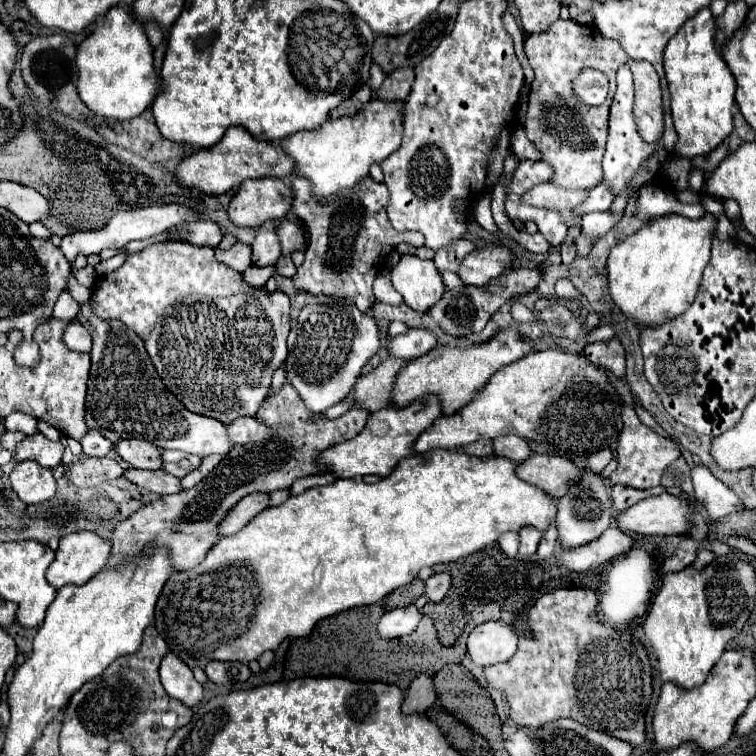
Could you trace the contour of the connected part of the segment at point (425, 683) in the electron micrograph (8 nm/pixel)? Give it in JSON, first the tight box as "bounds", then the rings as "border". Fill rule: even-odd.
{"bounds":[402,673,436,715],"border":[[[422,673],[418,679],[412,681],[406,699],[402,703],[402,713],[404,715],[414,715],[414,713],[426,713],[436,701],[436,693],[432,689],[432,677],[428,673]]]}

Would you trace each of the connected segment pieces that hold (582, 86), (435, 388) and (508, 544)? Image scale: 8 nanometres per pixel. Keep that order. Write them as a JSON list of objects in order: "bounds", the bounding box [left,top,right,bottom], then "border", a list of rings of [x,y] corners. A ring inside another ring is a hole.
[{"bounds":[574,69,608,105],"border":[[[584,69],[574,81],[574,93],[586,105],[602,105],[608,95],[608,79],[600,71]]]},{"bounds":[390,327,532,417],"border":[[[506,327],[496,333],[490,341],[482,345],[472,345],[468,349],[458,349],[458,347],[434,347],[428,355],[418,357],[414,361],[408,361],[406,367],[396,375],[390,401],[394,407],[402,409],[412,405],[418,399],[424,399],[426,395],[436,395],[442,405],[442,417],[454,415],[460,407],[464,407],[472,395],[486,385],[486,381],[504,365],[510,365],[524,355],[532,351],[532,345],[520,337],[518,331]]]},{"bounds":[500,533,518,559],"border":[[[504,533],[502,537],[500,537],[500,549],[510,557],[510,559],[514,559],[516,555],[518,555],[518,535],[516,533]]]}]

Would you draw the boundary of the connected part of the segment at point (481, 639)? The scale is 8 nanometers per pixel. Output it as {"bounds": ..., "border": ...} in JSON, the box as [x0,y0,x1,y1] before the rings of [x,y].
{"bounds":[468,621,518,667],"border":[[[488,621],[478,625],[468,637],[468,657],[474,665],[490,667],[514,655],[518,635],[512,625],[502,621]]]}

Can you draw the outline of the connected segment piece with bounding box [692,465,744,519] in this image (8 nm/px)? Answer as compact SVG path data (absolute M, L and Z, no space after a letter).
M694 465L692 467L692 481L694 481L696 501L706 507L710 519L720 519L720 517L744 507L740 503L740 499L722 481L718 481L710 473L708 467Z

